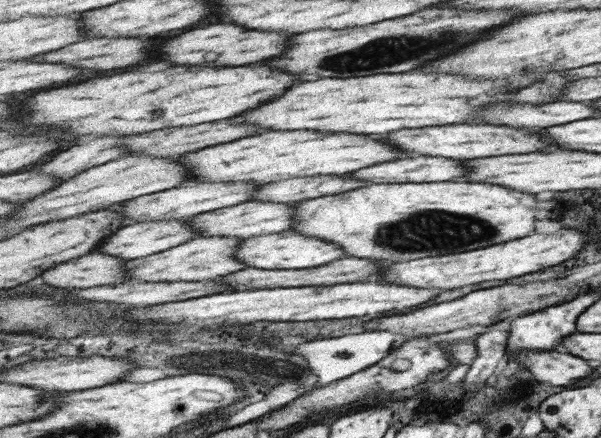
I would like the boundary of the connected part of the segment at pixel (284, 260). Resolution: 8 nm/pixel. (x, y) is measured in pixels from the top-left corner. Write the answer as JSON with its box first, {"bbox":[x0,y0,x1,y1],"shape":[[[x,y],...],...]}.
{"bbox":[237,231,346,269],"shape":[[[286,231],[273,235],[252,237],[242,241],[237,257],[247,264],[247,268],[258,269],[310,269],[318,265],[328,265],[336,259],[344,259],[346,253],[342,246],[322,238],[303,235],[296,231]]]}

